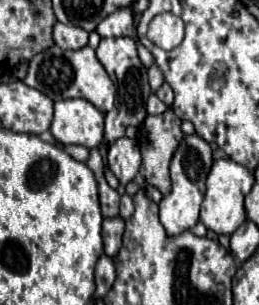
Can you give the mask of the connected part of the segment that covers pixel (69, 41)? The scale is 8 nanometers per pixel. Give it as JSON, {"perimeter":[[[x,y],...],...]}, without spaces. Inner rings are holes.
{"perimeter":[[[57,22],[55,28],[53,28],[53,38],[55,38],[55,44],[63,50],[67,50],[67,48],[77,50],[77,48],[87,46],[89,32],[83,30],[83,28],[71,28],[71,26]]]}

